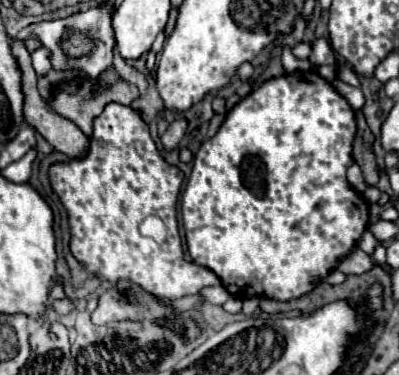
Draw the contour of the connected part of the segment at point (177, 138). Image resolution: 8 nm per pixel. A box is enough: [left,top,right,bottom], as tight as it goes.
[161,118,187,150]

